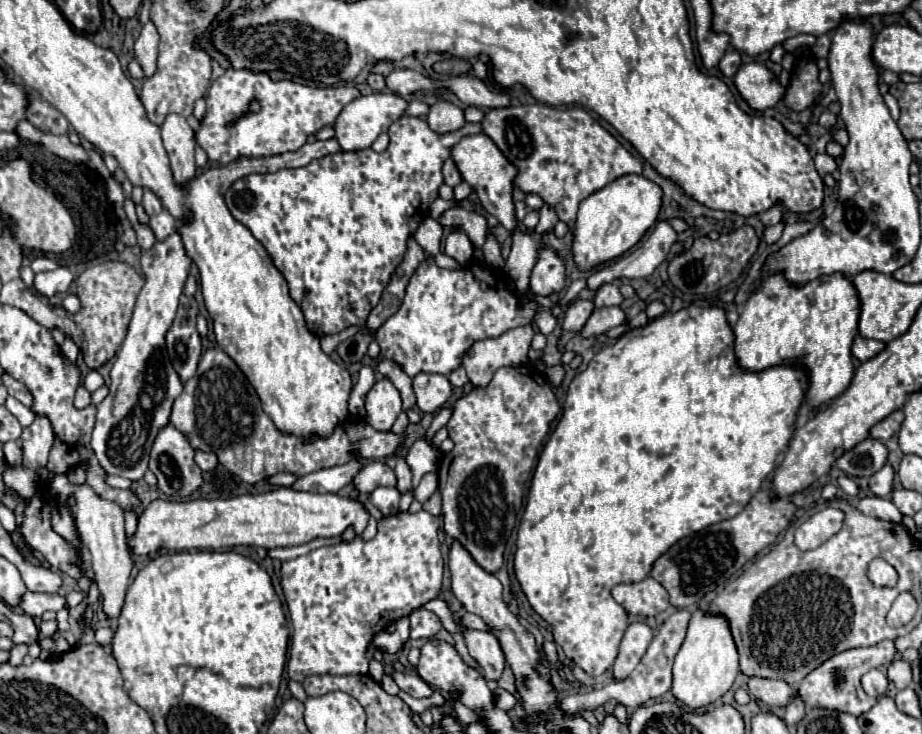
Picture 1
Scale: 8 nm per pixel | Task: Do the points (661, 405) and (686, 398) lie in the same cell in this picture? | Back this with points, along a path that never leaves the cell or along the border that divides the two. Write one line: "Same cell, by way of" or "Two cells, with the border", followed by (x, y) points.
Same cell, by way of (673, 406)

